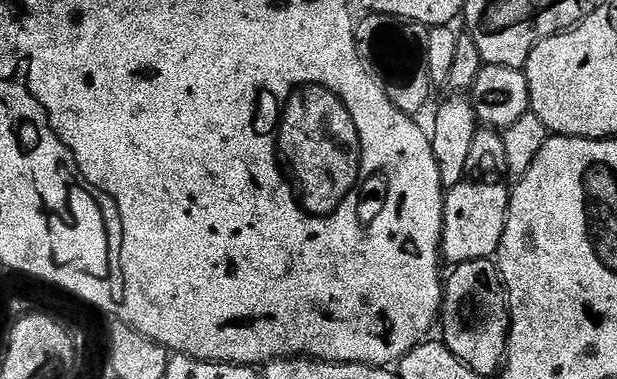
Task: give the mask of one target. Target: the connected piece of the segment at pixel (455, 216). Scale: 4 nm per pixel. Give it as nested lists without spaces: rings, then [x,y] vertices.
[[[465,182],[447,189],[440,243],[440,254],[445,265],[492,260],[499,253],[502,234],[506,230],[509,195],[509,189],[504,189],[500,182]]]

